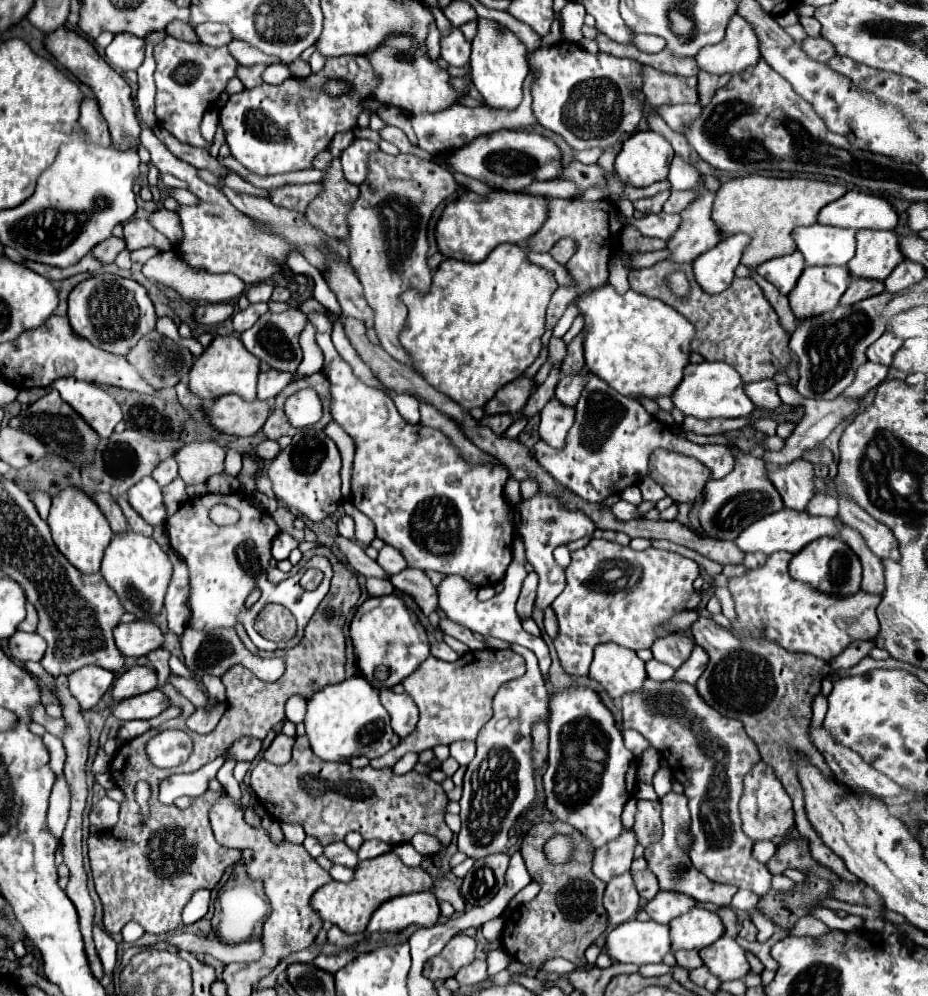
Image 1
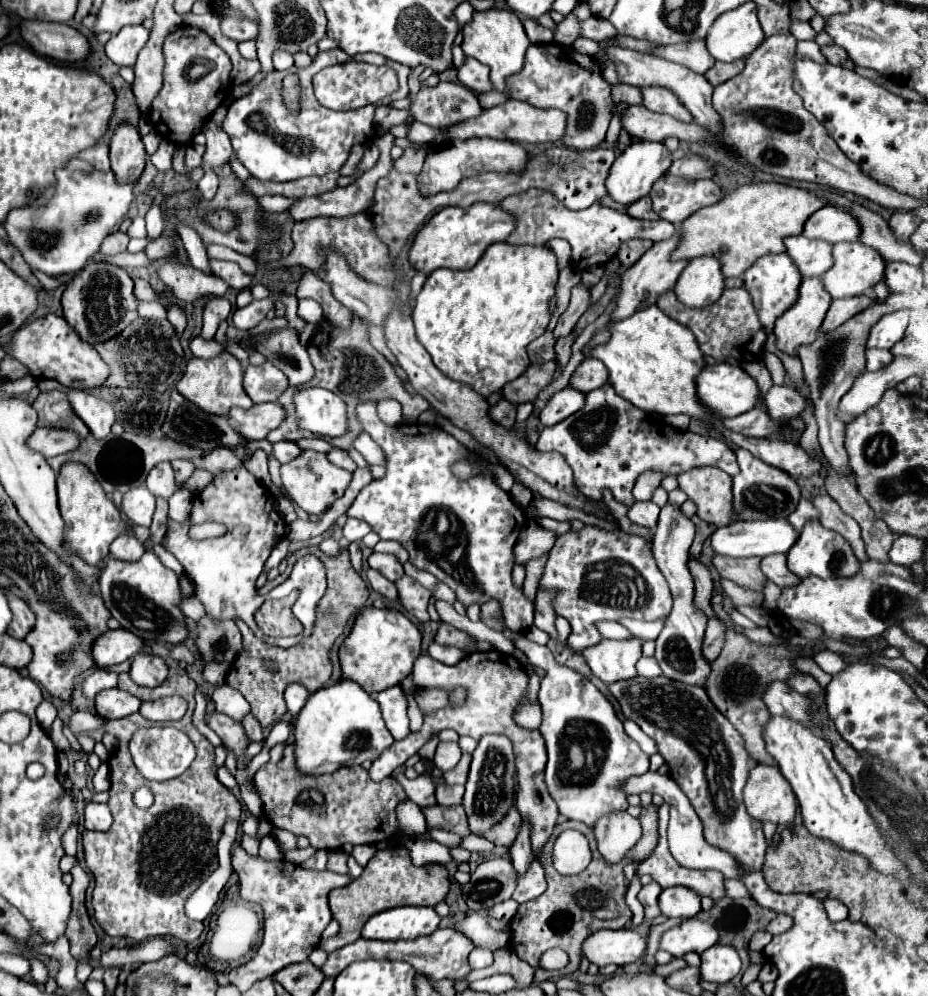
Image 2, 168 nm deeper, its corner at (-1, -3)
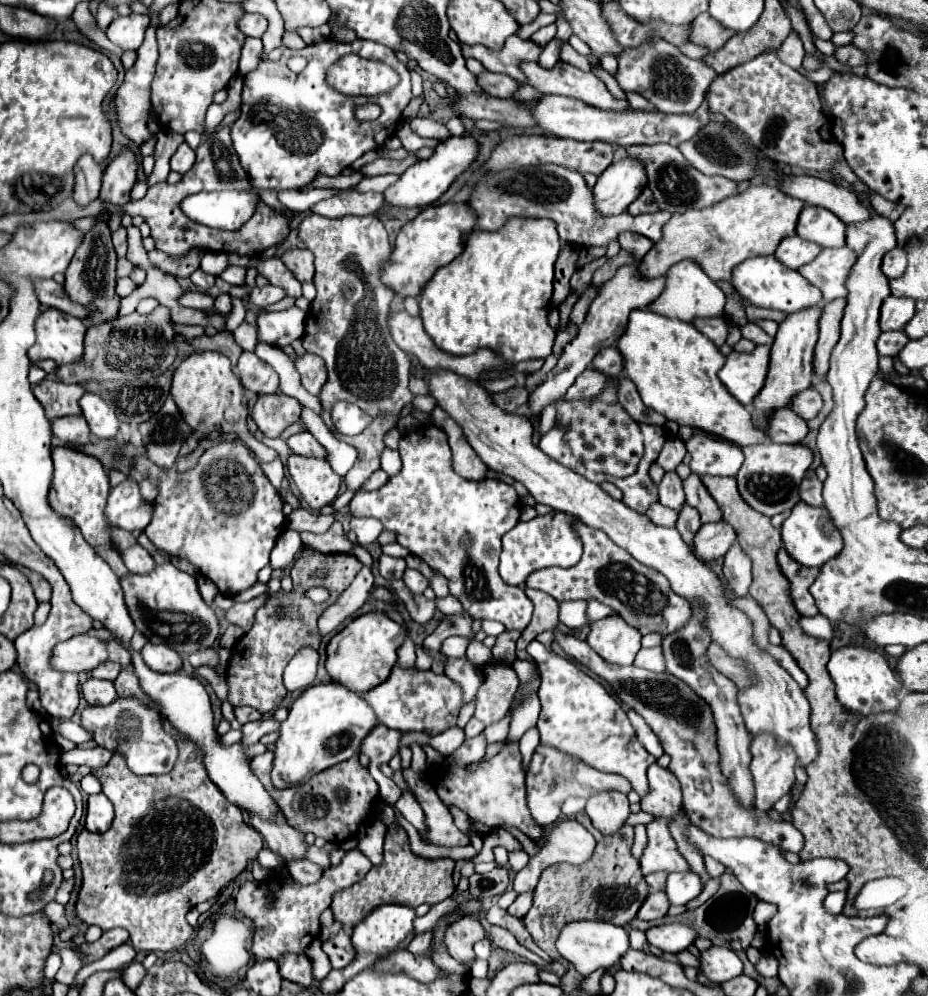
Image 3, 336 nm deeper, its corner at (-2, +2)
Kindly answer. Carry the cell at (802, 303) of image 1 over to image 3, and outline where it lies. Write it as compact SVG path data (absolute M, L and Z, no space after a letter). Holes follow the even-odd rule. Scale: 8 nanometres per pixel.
M812 307L804 309L798 313L790 313L778 327L778 333L772 343L772 353L770 353L770 369L768 377L764 383L764 389L754 397L754 411L752 411L752 425L758 427L760 431L766 431L766 425L770 421L770 413L774 409L788 407L792 397L798 395L802 389L812 387L812 357L814 357L814 345L818 339L818 319L820 319L822 309Z

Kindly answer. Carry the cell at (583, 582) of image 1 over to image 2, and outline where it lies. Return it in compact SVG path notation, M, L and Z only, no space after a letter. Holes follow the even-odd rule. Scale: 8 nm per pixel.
M585 526L581 532L571 530L559 536L549 552L539 584L559 590L553 608L559 616L569 620L573 628L567 648L575 654L581 654L585 648L603 640L595 626L599 620L657 620L667 618L671 612L671 592L655 564L649 544L623 530L607 532L595 526Z

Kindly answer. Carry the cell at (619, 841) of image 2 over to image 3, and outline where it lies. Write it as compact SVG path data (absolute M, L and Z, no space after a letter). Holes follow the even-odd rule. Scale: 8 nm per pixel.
M618 791L598 793L588 799L586 813L590 815L596 829L606 835L612 835L626 823L630 815L630 803L628 797Z

